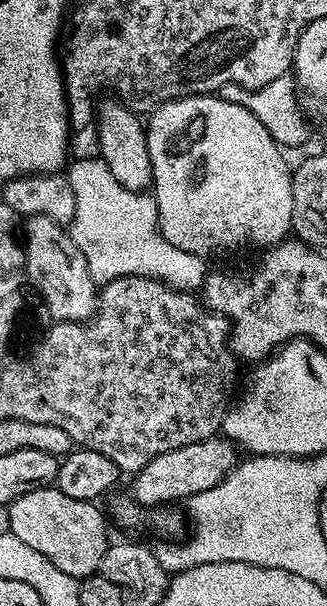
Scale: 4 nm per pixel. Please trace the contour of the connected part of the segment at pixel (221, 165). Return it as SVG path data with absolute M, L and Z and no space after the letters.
M219 94L187 96L152 109L146 120L146 131L152 163L151 191L160 219L160 233L170 246L208 258L219 248L244 248L247 244L257 244L264 250L289 239L294 206L293 169L290 164L288 168L285 153L270 130L266 130L246 106L226 102Z

